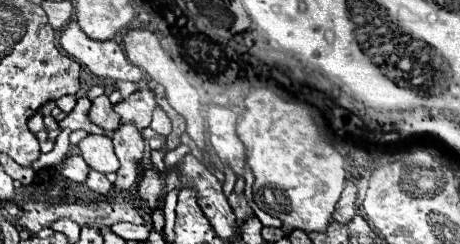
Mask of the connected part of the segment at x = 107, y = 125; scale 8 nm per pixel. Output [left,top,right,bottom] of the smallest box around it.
[89,94,119,132]

